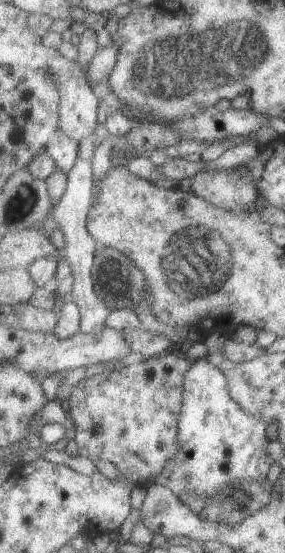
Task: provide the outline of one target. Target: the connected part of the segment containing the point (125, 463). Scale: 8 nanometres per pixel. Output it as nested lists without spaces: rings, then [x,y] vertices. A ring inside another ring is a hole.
[[[176,348],[142,363],[127,365],[123,370],[109,370],[80,381],[71,390],[71,396],[66,403],[70,409],[71,423],[74,423],[77,430],[75,440],[80,454],[92,461],[113,462],[124,471],[127,478],[133,476],[133,482],[138,485],[149,484],[159,474],[163,474],[167,463],[177,458],[183,448],[181,414],[185,404],[186,376],[195,363],[195,359],[187,357],[183,351]]]

